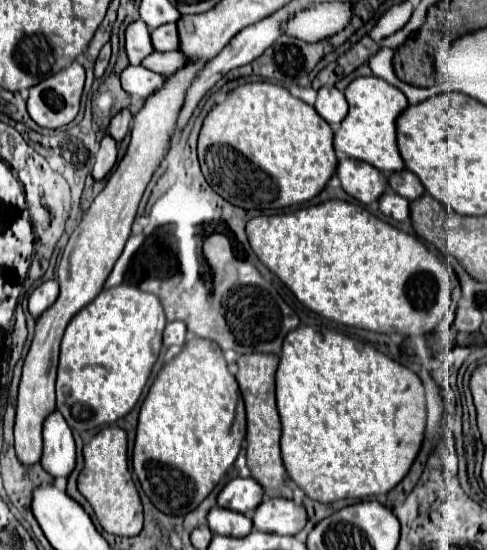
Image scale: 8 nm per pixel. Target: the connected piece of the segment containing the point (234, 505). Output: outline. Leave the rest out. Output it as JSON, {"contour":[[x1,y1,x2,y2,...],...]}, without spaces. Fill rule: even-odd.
{"contour":[[233,478,217,496,217,506,253,514,263,498,263,488,253,478]]}

